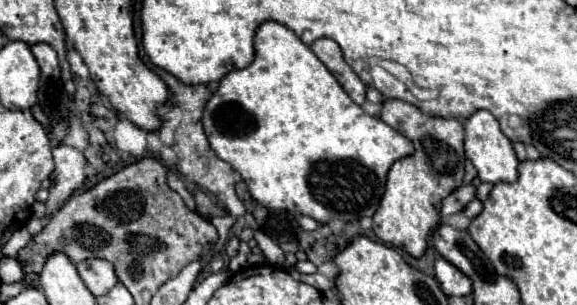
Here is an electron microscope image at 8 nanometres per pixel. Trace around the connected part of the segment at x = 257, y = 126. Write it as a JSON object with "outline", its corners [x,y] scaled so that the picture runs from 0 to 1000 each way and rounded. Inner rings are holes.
{"outline":[[[478,69],[454,75],[444,102],[440,154],[444,193],[426,226],[409,226],[385,252],[374,305],[357,338],[350,397],[374,508],[419,574],[437,646],[464,685],[530,705],[558,738],[579,718],[617,731],[627,711],[645,711],[666,639],[676,548],[718,502],[714,462],[662,390],[631,370],[568,220],[499,89]]]}

